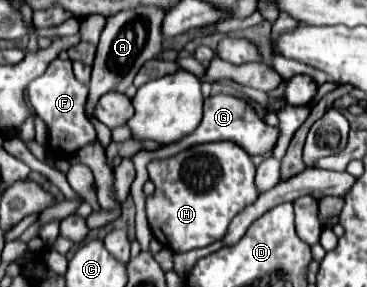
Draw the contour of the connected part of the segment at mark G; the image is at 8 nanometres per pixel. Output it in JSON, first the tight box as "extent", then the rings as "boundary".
{"extent":[131,94,279,210],"boundary":[[[217,94],[217,96],[209,96],[205,100],[205,106],[203,106],[203,120],[201,124],[197,126],[195,132],[191,132],[189,136],[181,138],[179,142],[173,142],[169,146],[161,146],[157,150],[139,150],[135,156],[131,156],[133,164],[135,164],[135,170],[137,170],[137,176],[133,180],[133,186],[131,186],[131,196],[135,200],[135,206],[137,210],[145,208],[145,196],[143,196],[143,184],[149,180],[149,174],[147,174],[147,164],[151,160],[165,160],[165,158],[171,158],[195,144],[205,144],[205,142],[217,142],[217,140],[231,140],[231,142],[237,142],[239,146],[243,146],[243,150],[247,150],[249,156],[263,156],[267,154],[275,142],[277,142],[277,136],[279,136],[279,128],[271,128],[267,126],[259,114],[255,112],[255,108],[243,100],[243,98],[235,98],[235,96],[227,96],[227,94]]]}

